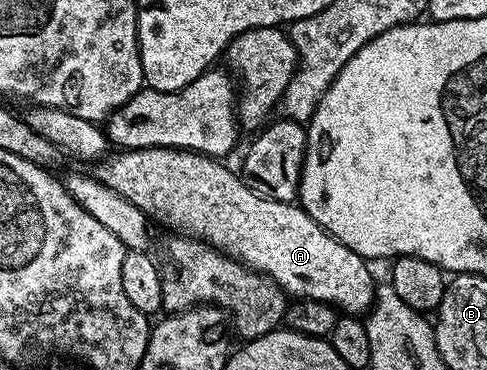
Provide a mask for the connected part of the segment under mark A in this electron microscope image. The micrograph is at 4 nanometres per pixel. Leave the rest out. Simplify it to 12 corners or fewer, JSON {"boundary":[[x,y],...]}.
{"boundary":[[180,147],[118,149],[94,178],[350,317],[374,306],[367,260],[297,202]]}

